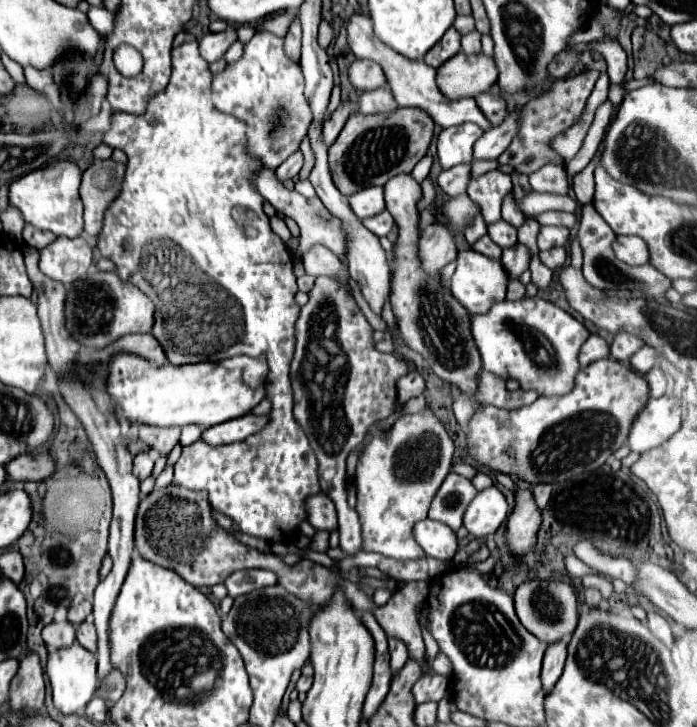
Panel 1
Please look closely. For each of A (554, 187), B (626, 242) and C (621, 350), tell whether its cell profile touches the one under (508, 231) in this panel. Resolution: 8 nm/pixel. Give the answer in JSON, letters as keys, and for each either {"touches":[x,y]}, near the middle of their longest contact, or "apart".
{"A":"apart","B":"apart","C":"apart"}

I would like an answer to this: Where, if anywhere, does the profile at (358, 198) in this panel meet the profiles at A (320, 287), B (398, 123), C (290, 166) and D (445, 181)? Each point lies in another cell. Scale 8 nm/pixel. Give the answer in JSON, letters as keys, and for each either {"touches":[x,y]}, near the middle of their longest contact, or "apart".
{"A":"apart","B":{"touches":[364,188]},"C":"apart","D":"apart"}

